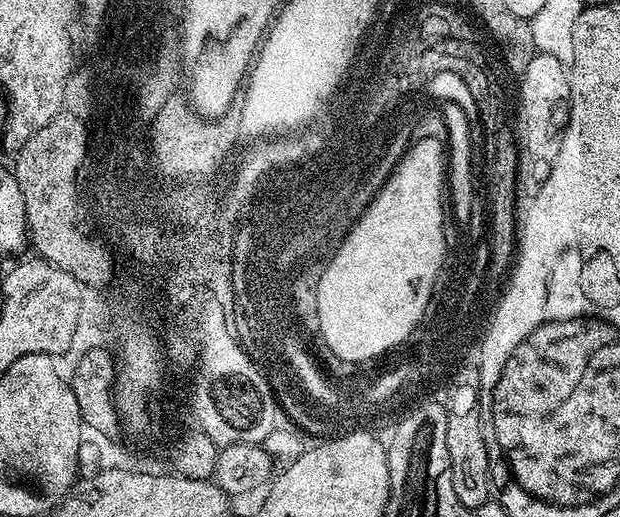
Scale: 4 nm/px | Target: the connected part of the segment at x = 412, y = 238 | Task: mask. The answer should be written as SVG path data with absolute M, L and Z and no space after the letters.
M419 140L417 143L410 143L405 150L405 156L397 162L395 178L389 187L379 187L377 195L369 202L369 208L357 219L356 225L349 231L341 246L333 253L333 258L325 265L325 272L317 286L317 316L319 317L319 329L323 341L331 349L338 361L352 365L352 363L369 363L372 351L381 351L381 343L397 343L398 337L405 334L405 327L413 327L413 311L421 311L423 297L429 294L429 282L431 273L437 268L446 264L445 243L441 240L441 194L442 197L447 191L447 147L439 140Z

